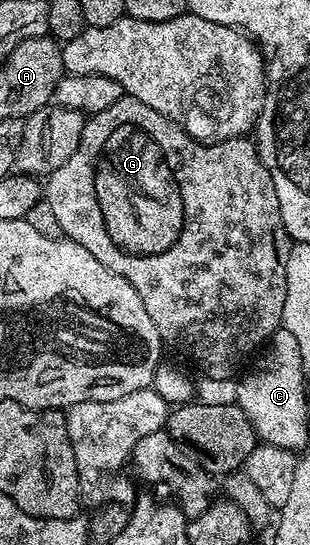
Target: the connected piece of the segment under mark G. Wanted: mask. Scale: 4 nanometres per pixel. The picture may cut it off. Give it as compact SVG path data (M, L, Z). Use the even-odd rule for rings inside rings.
M122 95L121 100L115 102L115 106L107 106L107 110L94 112L86 119L75 154L71 154L71 158L67 158L63 166L48 173L43 184L43 196L49 201L62 233L68 239L83 246L83 250L91 250L91 254L95 254L95 258L99 258L99 262L103 262L107 270L115 270L115 274L127 278L127 282L135 286L139 298L143 298L143 306L147 306L147 314L151 317L151 322L155 322L162 341L168 347L170 344L175 351L190 356L202 368L200 371L204 375L231 380L234 379L233 371L240 366L241 359L248 352L255 351L260 344L262 347L269 337L282 327L287 278L283 248L281 252L281 240L284 241L286 235L279 214L279 194L252 139L221 138L218 139L218 144L200 144L199 141L192 140L177 123L176 119L151 110L151 106L139 102L134 96Z

